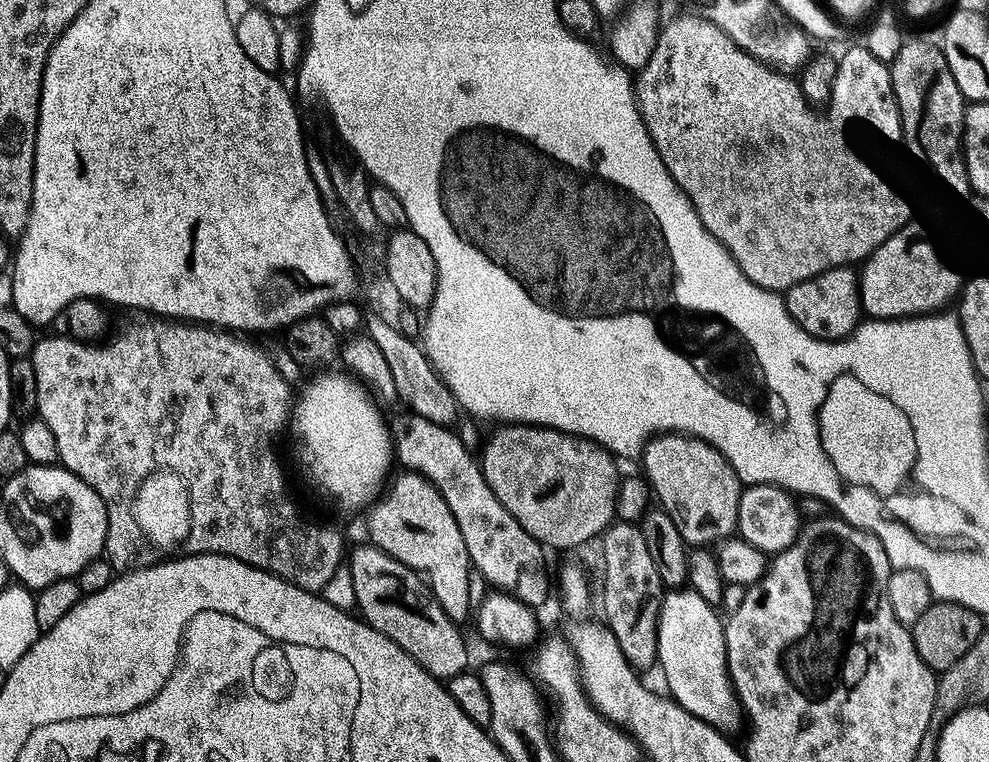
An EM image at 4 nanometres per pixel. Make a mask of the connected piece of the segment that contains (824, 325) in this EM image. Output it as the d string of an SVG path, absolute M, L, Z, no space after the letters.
M852 266L831 268L806 282L798 282L788 289L786 303L794 322L798 322L798 326L805 328L811 336L819 340L835 340L838 336L836 328L851 330L862 320L857 269Z

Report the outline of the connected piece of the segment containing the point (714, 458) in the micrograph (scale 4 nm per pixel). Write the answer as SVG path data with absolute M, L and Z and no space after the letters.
M679 432L657 434L644 446L642 457L643 475L646 477L651 491L658 499L659 507L664 509L670 518L674 518L674 526L678 526L678 534L682 534L684 543L689 546L712 546L731 537L737 531L738 502L742 491L742 482L732 469L726 457L714 446L697 436L689 436Z

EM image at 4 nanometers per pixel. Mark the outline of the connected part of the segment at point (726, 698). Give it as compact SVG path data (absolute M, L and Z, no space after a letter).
M669 591L660 607L656 658L658 668L664 671L664 680L668 683L667 695L702 722L725 734L732 734L742 724L742 709L728 677L724 625L721 613L698 593Z

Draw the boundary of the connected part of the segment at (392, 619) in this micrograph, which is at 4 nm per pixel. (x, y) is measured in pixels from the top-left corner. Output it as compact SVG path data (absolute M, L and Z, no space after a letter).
M364 544L349 551L348 567L354 578L357 609L365 623L386 634L436 679L447 680L465 671L469 667L468 648L462 630L442 610L427 581L376 545Z

